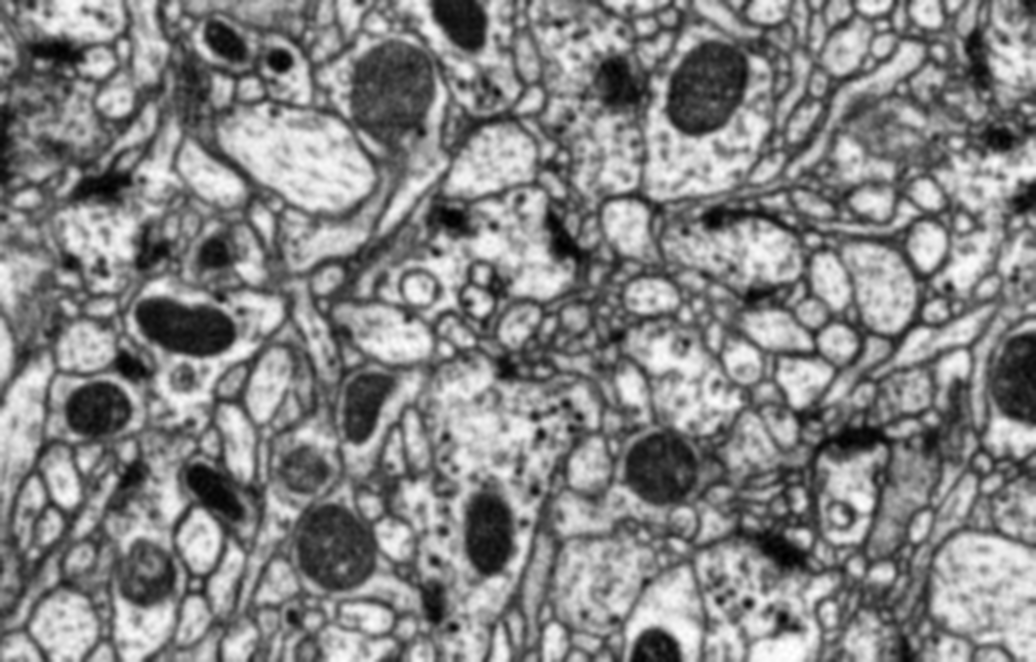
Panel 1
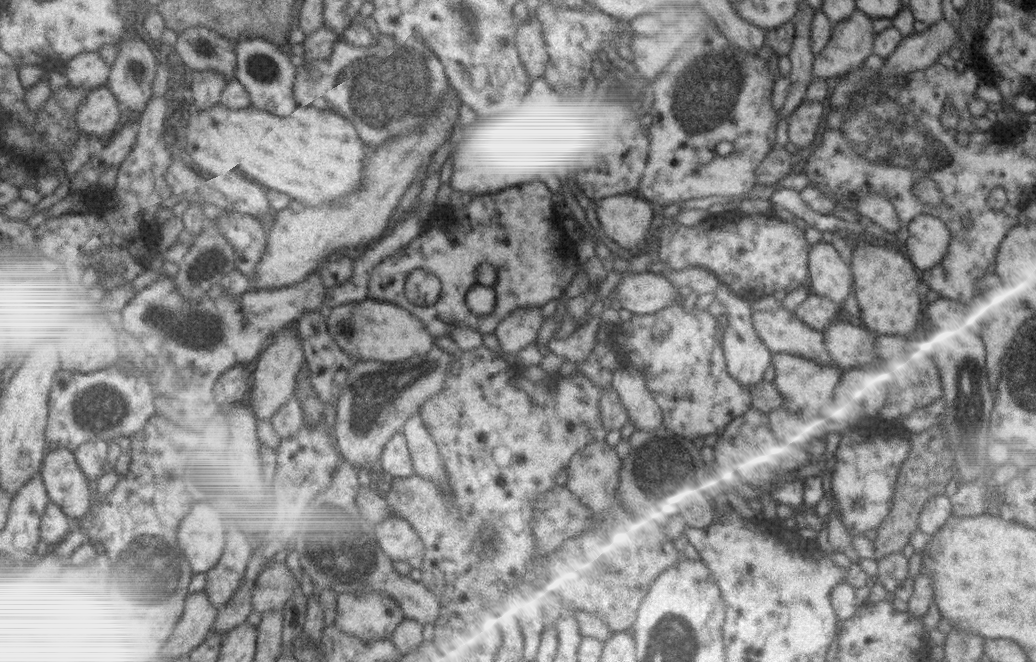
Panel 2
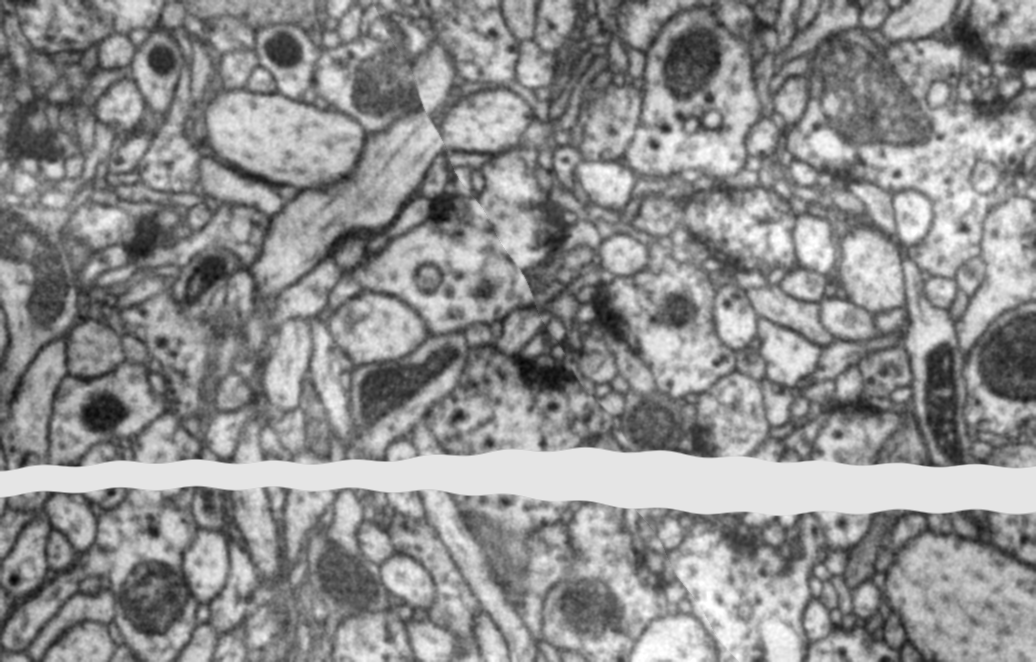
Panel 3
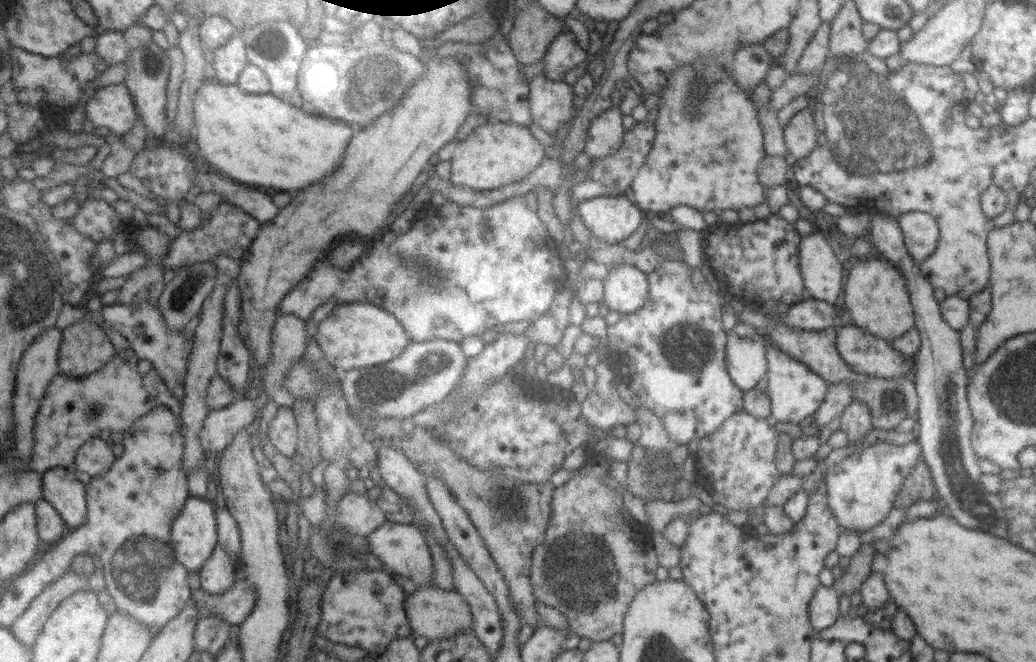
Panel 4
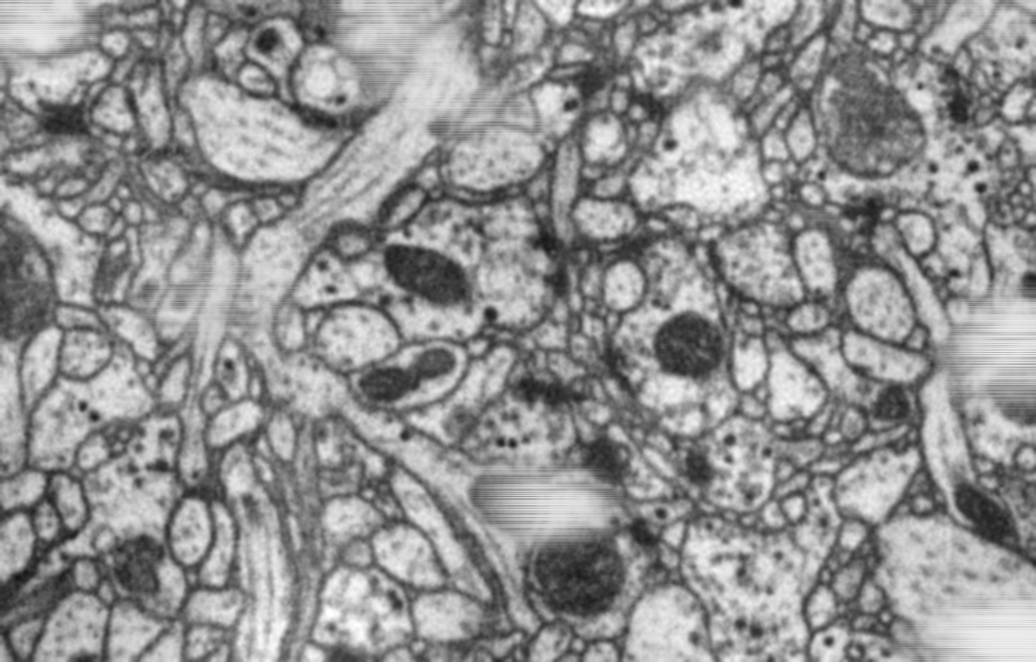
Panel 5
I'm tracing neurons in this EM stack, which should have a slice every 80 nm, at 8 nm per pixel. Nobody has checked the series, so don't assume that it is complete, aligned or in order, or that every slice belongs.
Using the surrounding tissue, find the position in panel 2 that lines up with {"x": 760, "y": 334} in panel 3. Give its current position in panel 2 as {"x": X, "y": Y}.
{"x": 772, "y": 367}

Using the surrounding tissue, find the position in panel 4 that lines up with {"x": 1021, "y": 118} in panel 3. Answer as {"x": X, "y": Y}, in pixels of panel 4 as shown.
{"x": 1030, "y": 145}

